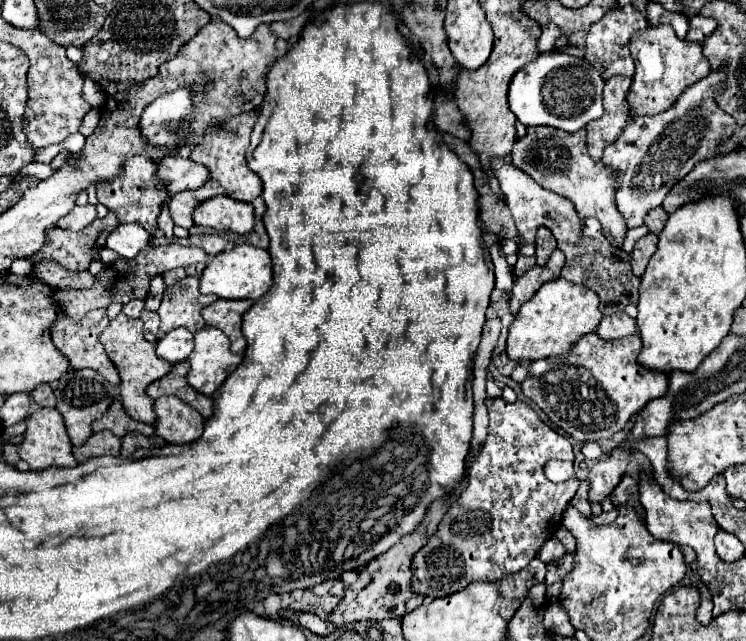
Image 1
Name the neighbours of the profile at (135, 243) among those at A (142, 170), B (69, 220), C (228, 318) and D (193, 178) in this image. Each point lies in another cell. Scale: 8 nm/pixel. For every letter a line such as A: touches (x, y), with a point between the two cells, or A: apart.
A: touches (141, 227)
B: apart
C: apart
D: apart

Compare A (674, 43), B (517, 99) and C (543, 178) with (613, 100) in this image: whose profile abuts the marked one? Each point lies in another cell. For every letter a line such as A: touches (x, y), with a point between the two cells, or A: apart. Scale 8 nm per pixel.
A: touches (626, 95)
B: touches (602, 104)
C: touches (586, 146)

